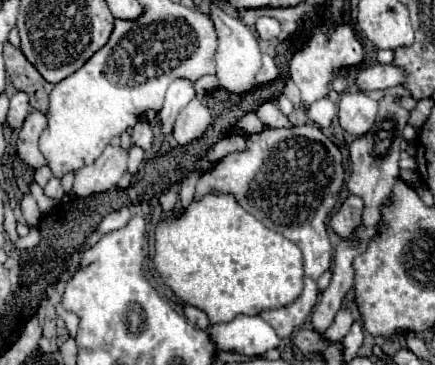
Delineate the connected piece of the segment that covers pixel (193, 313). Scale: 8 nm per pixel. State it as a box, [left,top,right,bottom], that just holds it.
[184,306,210,330]

